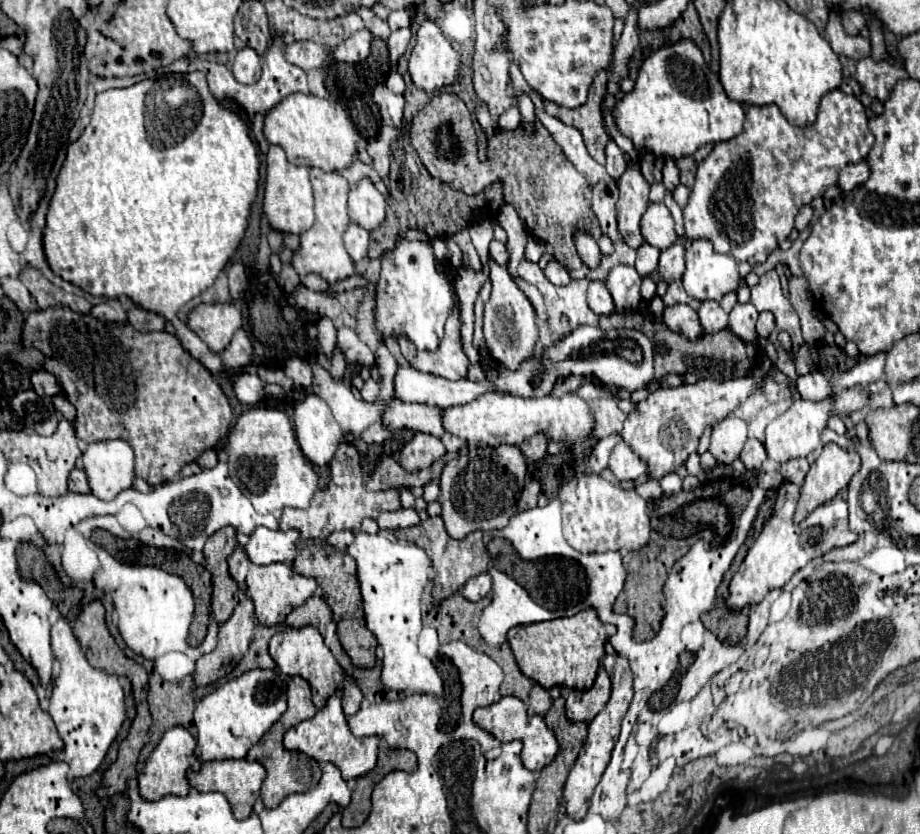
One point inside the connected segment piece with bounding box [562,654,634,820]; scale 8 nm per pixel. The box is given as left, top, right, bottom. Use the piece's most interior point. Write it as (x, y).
(603, 731)

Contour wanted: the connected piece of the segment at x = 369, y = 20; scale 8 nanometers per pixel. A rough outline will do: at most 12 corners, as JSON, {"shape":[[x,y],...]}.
{"shape":[[360,8],[366,28],[374,36],[388,40],[390,28],[370,8]]}

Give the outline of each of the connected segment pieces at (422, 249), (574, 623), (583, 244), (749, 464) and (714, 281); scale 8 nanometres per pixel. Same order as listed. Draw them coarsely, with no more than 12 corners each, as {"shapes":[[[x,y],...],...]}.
{"shapes":[[[430,246],[382,262],[380,334],[438,348],[454,294]],[[594,608],[510,628],[526,678],[594,684],[616,633]],[[586,232],[574,236],[576,250],[588,268],[602,258],[596,240]],[[748,440],[740,460],[748,470],[756,470],[766,460],[762,442]],[[708,240],[686,244],[682,284],[696,300],[738,288],[738,264]]]}

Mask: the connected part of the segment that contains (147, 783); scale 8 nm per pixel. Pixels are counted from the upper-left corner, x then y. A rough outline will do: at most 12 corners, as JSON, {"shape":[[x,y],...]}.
{"shape":[[170,728],[142,774],[140,796],[160,800],[190,790],[196,740]]}

